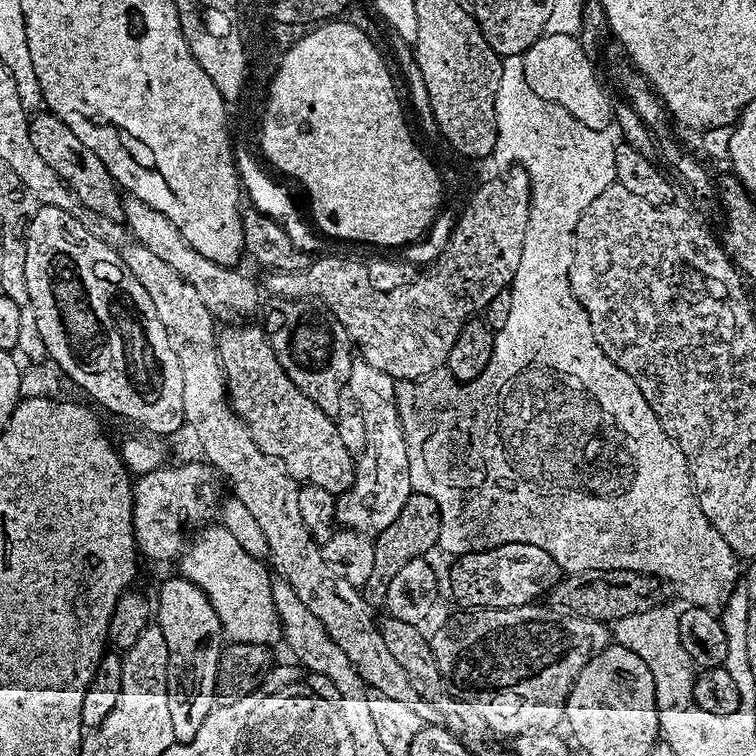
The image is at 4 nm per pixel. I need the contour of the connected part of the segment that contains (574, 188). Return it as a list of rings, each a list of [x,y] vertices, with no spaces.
[[[505,56],[502,60],[502,78],[498,78],[498,94],[494,98],[496,111],[496,150],[495,159],[500,159],[504,166],[519,166],[527,172],[532,187],[532,209],[530,222],[526,226],[526,242],[522,242],[522,262],[518,262],[518,270],[514,274],[510,285],[510,318],[506,318],[506,326],[496,333],[494,354],[490,354],[490,366],[478,374],[469,384],[461,384],[450,374],[433,374],[423,380],[402,380],[396,386],[396,405],[398,418],[404,428],[404,442],[406,444],[406,458],[410,466],[410,482],[413,492],[421,492],[440,507],[440,542],[439,551],[449,552],[452,558],[459,558],[467,552],[480,552],[484,548],[496,548],[499,544],[510,542],[530,542],[530,546],[542,546],[554,562],[565,573],[597,572],[598,570],[634,570],[645,572],[647,576],[654,576],[665,585],[672,584],[672,588],[685,601],[685,605],[693,608],[709,610],[723,609],[724,603],[730,598],[738,581],[742,576],[742,564],[726,546],[726,538],[710,526],[706,514],[696,501],[696,494],[692,486],[692,476],[688,473],[688,463],[678,450],[678,446],[662,430],[662,422],[658,422],[658,414],[650,410],[650,402],[638,390],[634,378],[626,374],[598,346],[594,338],[594,330],[590,326],[590,318],[586,310],[574,298],[570,290],[570,262],[574,258],[574,242],[576,241],[576,227],[578,218],[606,190],[616,183],[614,170],[614,150],[617,141],[611,140],[608,132],[590,130],[590,126],[582,126],[574,114],[562,110],[554,102],[546,102],[530,90],[530,82],[526,82],[523,56]]]

